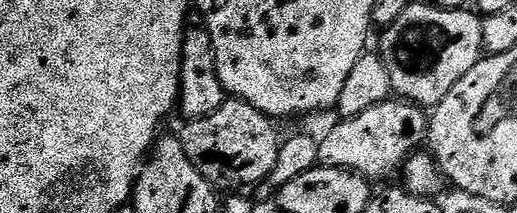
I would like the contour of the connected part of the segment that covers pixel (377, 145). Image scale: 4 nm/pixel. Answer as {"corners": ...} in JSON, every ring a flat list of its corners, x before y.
{"corners":[[405,100,381,102,376,104,376,108,368,108,368,112,360,112,360,116,335,123,326,135,321,135,318,143,319,163,340,170,353,170,367,180,388,177,428,138,427,111]]}

